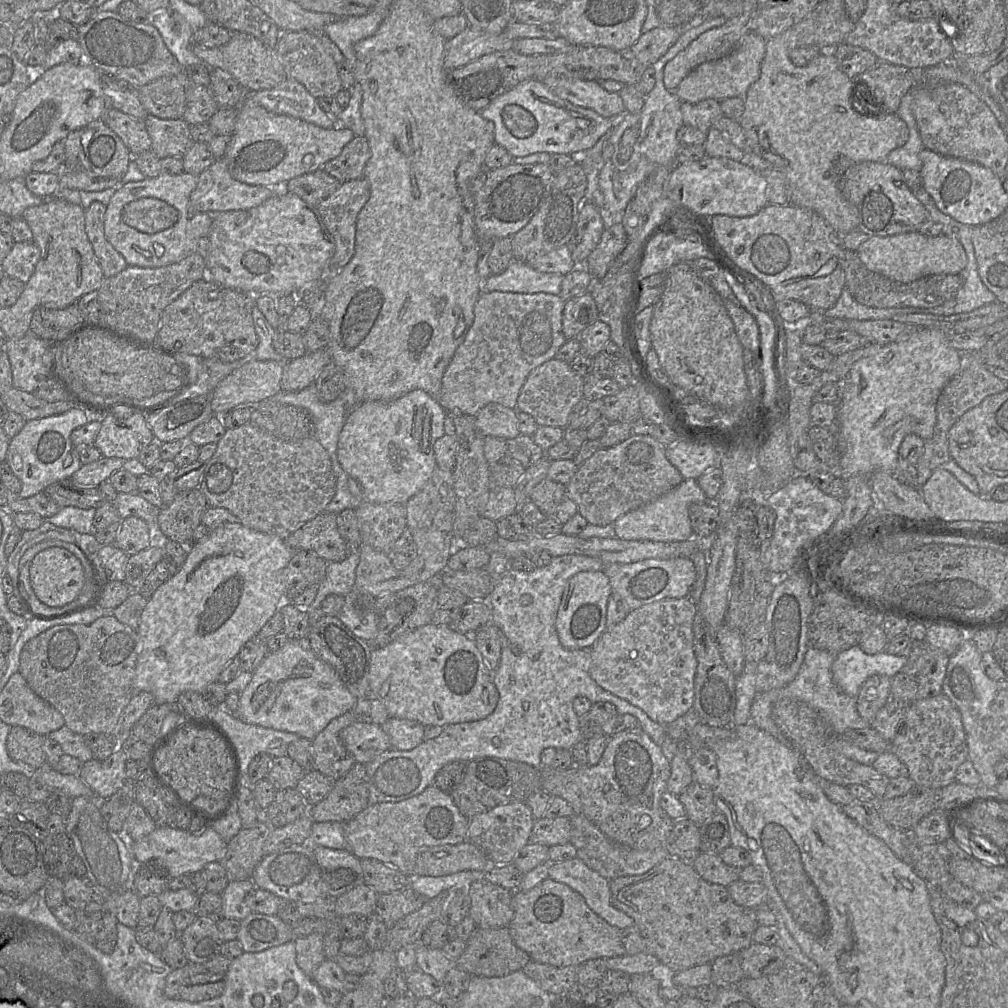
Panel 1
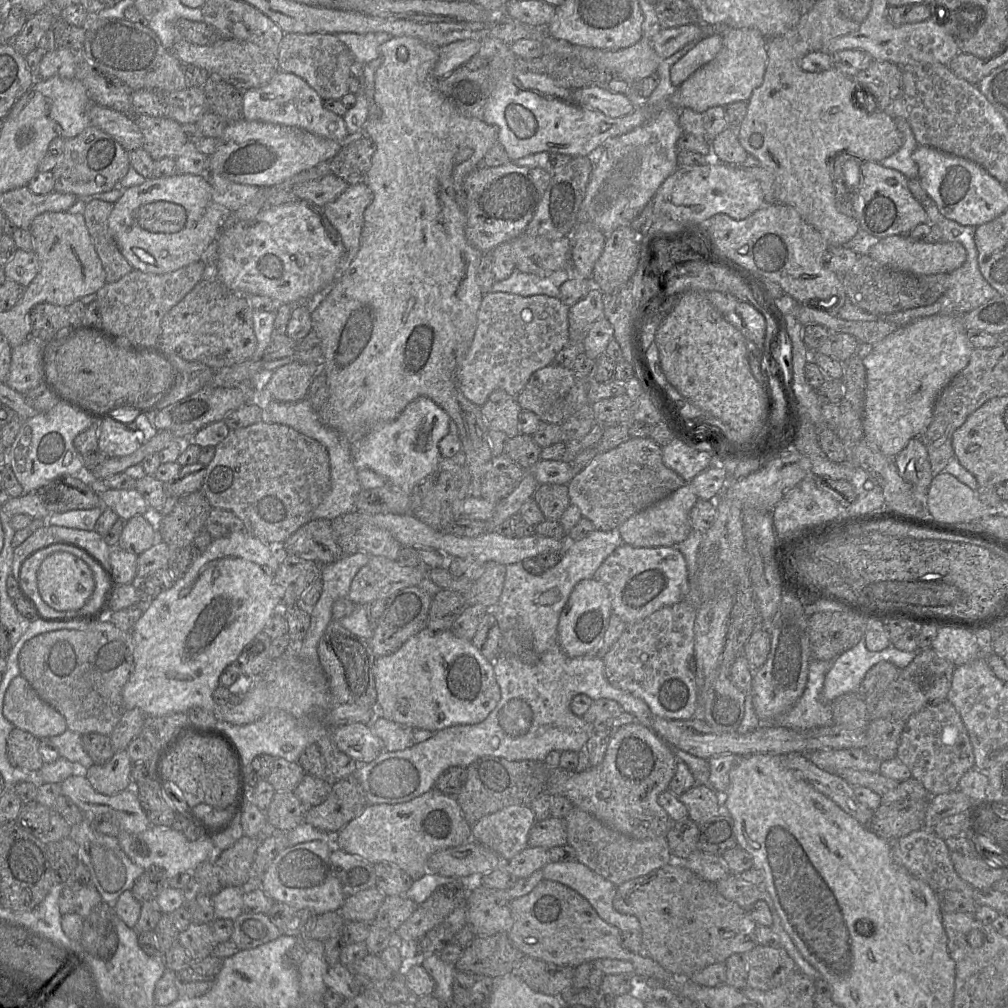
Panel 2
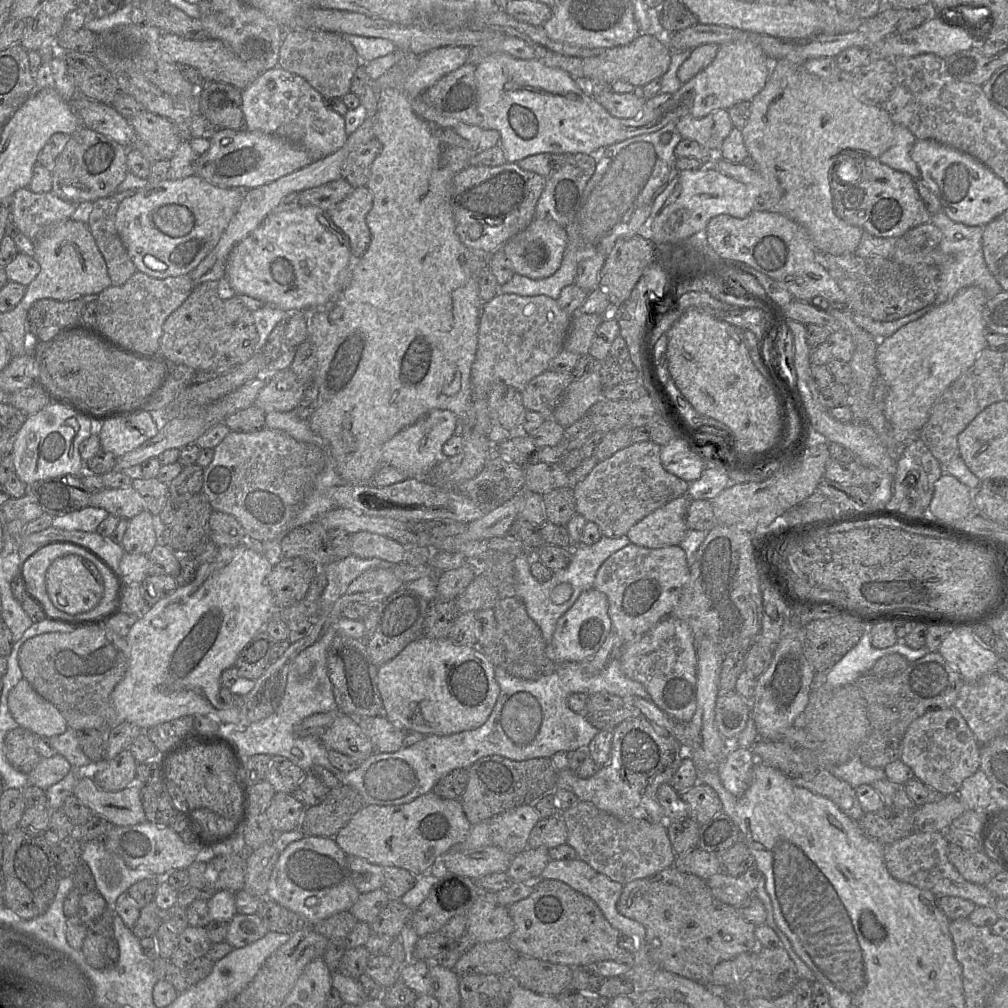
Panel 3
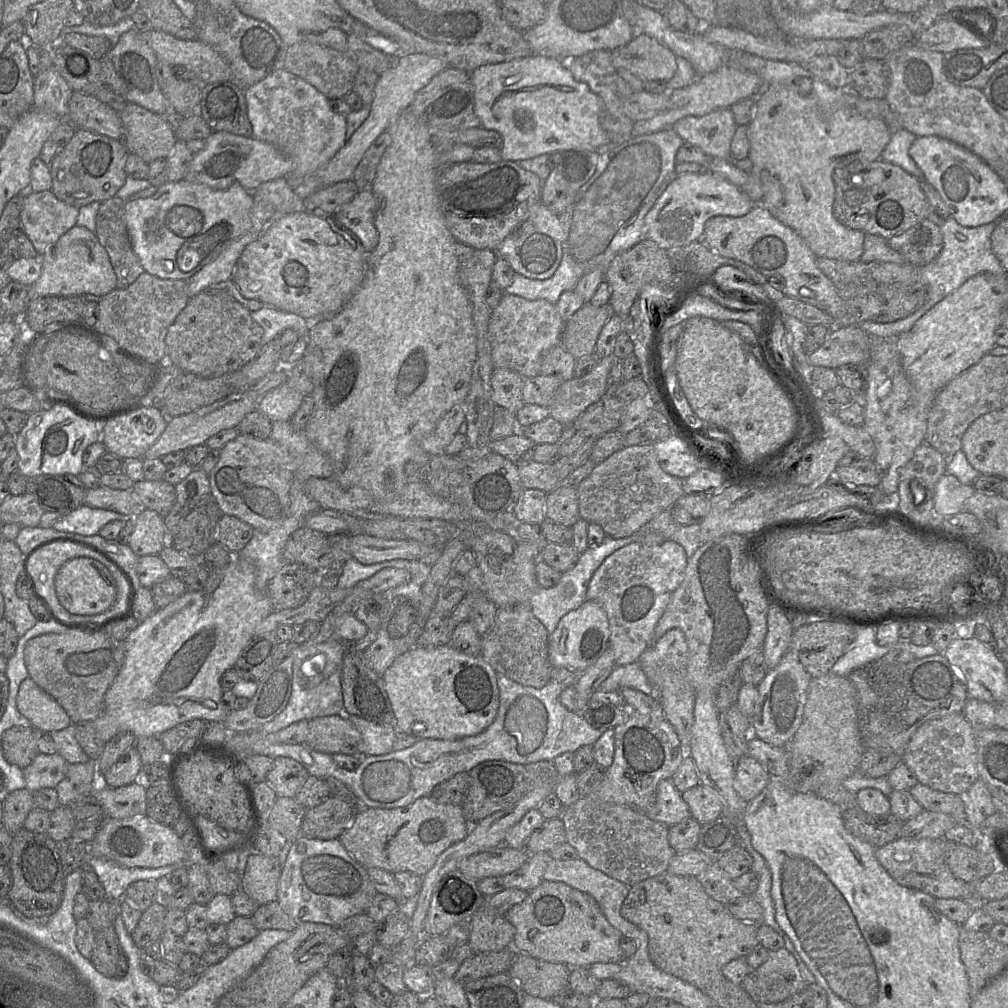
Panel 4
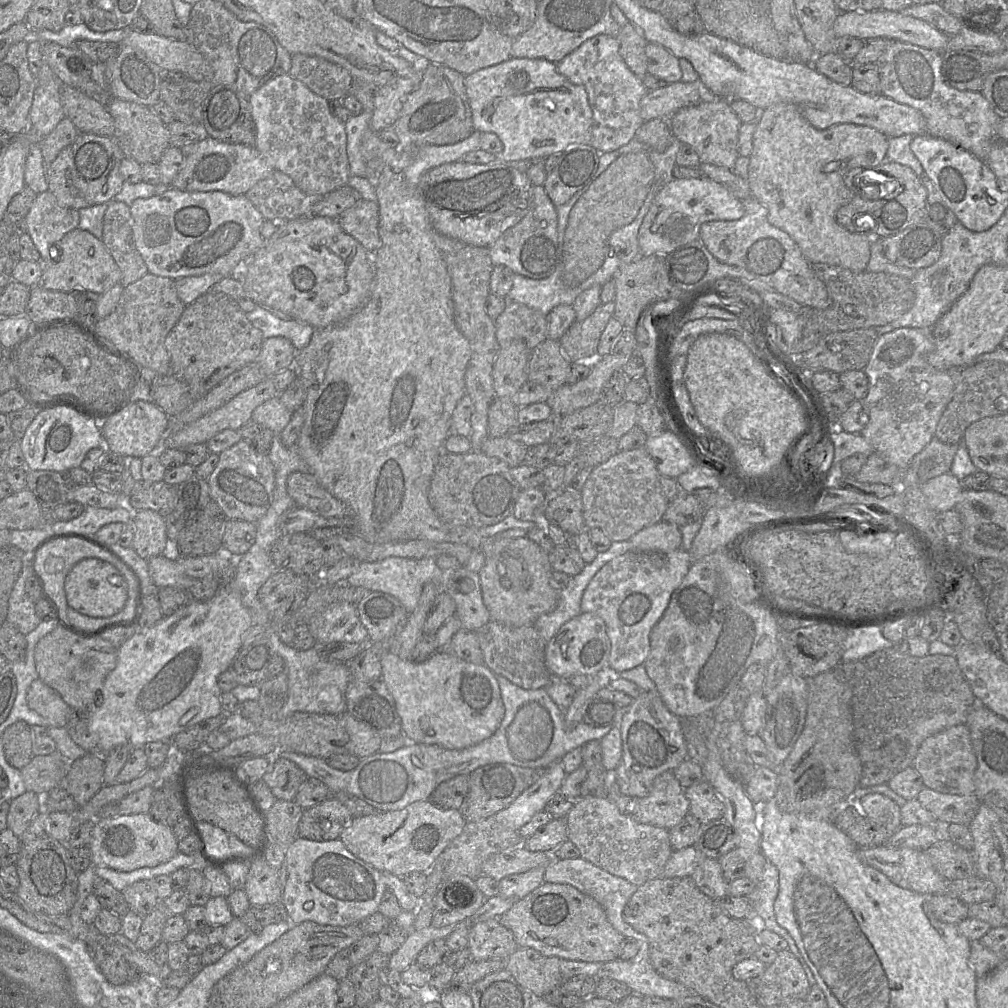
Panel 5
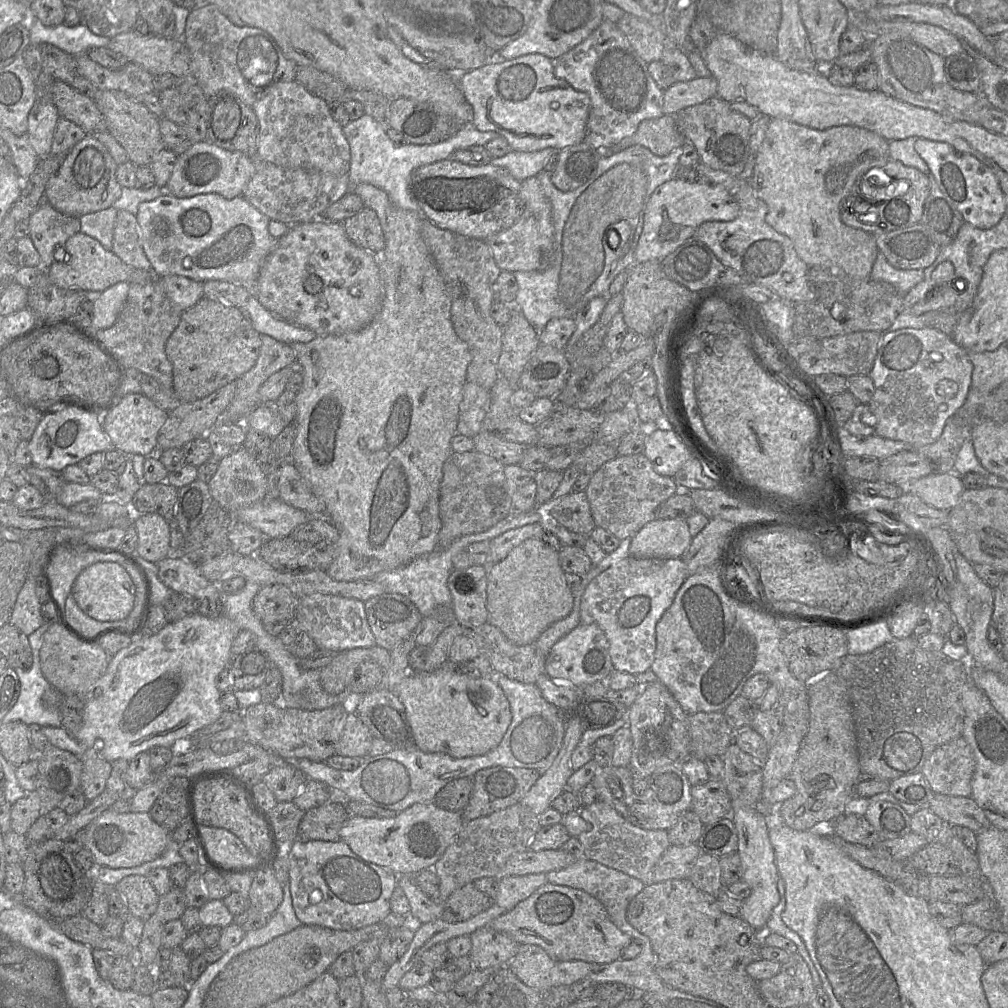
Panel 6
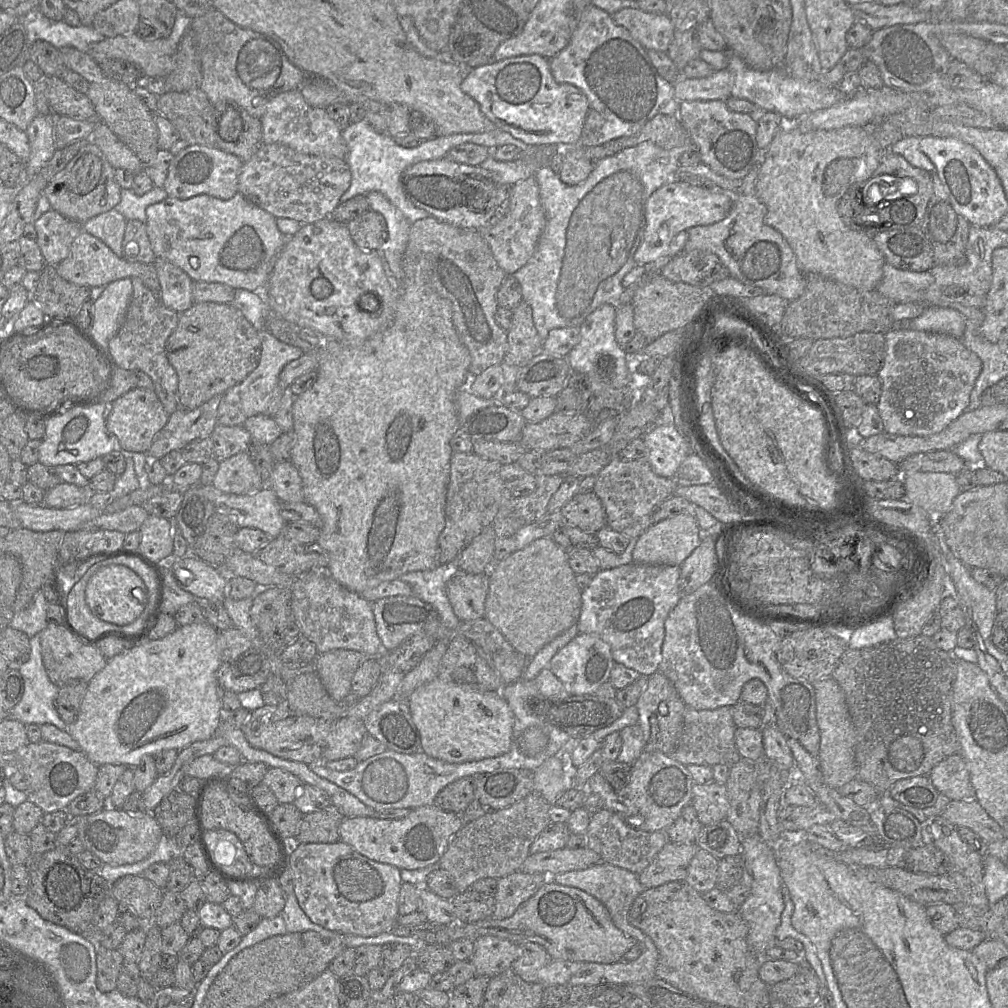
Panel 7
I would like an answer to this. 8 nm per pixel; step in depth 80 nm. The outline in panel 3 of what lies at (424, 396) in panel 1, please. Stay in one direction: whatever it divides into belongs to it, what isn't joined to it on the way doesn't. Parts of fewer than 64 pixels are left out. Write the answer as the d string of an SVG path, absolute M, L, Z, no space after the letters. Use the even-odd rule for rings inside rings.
M431 410L414 424L398 432L383 445L381 454L383 466L396 468L405 474L406 478L425 477L444 459L442 447L454 434L457 423L457 416L450 410Z

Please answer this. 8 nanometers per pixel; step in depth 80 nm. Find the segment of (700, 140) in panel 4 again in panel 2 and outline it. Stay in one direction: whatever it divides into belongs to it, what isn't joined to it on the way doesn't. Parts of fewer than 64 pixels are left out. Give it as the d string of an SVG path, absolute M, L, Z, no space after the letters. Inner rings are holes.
M722 106L711 107L704 112L695 112L689 108L680 109L679 124L684 132L708 143L729 127L725 107Z

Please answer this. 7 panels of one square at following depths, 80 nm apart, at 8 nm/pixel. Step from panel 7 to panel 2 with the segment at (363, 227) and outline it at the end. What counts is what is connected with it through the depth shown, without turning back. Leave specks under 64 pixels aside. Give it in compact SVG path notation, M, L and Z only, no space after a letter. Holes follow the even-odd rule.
M360 182L349 185L337 199L323 206L325 215L342 239L344 265L352 261L359 251L364 211L372 199L371 189L365 182Z

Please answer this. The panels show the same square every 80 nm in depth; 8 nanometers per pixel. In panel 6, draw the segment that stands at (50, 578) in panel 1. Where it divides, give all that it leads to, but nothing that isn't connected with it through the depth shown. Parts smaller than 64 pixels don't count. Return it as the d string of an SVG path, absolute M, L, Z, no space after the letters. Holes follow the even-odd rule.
M97 562L85 568L75 579L71 594L80 609L98 621L126 618L134 607L135 585L127 570L116 562Z

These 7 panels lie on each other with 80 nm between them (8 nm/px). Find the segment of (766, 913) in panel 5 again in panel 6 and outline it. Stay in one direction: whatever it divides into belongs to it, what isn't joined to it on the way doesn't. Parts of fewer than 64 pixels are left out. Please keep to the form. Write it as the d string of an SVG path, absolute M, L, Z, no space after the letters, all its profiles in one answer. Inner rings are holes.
M779 877L777 882L777 889L779 893L779 902L773 908L771 915L766 923L765 931L766 932L773 932L778 935L781 935L795 943L797 946L797 953L804 959L805 963L807 964L809 971L811 973L813 984L817 987L822 987L822 982L819 976L815 965L813 964L809 952L803 942L802 938L793 930L791 930L786 924L783 922L781 915L785 908L786 899L785 899L785 885L784 881Z

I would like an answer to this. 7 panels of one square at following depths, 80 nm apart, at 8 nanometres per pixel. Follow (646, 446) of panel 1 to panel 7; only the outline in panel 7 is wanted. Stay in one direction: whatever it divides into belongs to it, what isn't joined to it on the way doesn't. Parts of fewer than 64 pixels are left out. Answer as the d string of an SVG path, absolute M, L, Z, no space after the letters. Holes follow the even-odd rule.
M613 457L595 475L593 492L601 500L606 513L607 526L627 536L639 537L651 523L653 509L674 494L674 478L665 478L655 474L647 460L622 460Z

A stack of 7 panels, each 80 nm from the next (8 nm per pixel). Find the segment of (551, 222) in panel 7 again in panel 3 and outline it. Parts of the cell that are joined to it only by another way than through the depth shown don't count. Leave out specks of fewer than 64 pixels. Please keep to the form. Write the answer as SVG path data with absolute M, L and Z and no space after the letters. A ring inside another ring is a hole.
M675 122L658 131L614 143L601 151L596 170L588 181L573 220L565 227L567 245L558 270L547 278L531 279L514 273L499 293L520 296L545 295L557 300L561 290L576 280L578 264L595 254L608 253L617 239L643 232L655 198L678 172L675 148L682 140Z

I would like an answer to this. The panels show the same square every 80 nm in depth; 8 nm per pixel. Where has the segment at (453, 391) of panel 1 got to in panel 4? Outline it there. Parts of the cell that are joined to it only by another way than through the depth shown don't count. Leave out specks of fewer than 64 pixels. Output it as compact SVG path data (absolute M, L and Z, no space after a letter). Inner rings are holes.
M504 293L498 306L491 311L488 324L494 368L514 370L525 379L539 375L543 356L549 349L561 344L565 323L556 305L547 300L527 300L517 295Z

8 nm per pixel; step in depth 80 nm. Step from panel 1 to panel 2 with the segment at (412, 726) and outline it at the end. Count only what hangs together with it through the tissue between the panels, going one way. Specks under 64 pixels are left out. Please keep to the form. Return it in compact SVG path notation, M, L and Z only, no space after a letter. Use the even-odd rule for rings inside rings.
M378 715L369 726L382 740L385 751L401 751L414 745L414 729L409 726L389 721Z

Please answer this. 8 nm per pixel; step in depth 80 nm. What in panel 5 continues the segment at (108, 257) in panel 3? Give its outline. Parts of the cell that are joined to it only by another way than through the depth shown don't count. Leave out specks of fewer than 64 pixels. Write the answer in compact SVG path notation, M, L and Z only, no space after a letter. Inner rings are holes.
M117 200L108 203L101 240L120 268L123 287L149 273L135 246L130 208L126 203Z

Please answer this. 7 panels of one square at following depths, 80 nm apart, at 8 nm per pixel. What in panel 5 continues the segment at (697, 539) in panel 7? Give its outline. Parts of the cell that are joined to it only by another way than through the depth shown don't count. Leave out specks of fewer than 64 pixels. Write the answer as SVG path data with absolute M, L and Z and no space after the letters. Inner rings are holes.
M664 520L641 529L629 540L632 551L639 552L668 552L682 547L680 527Z

